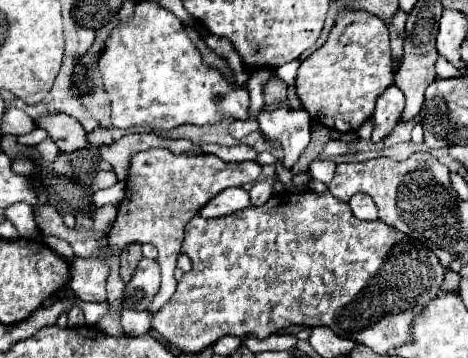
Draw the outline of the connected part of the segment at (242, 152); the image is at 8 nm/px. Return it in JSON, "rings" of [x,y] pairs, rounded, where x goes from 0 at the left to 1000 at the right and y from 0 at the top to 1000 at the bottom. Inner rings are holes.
{"rings":[[[432,402],[427,408],[440,430],[457,430],[483,453],[521,453],[521,447],[547,447],[547,419],[543,413],[530,413],[526,402],[513,402],[513,408],[496,408],[496,413],[483,413],[483,408],[466,408],[466,402]]]}

